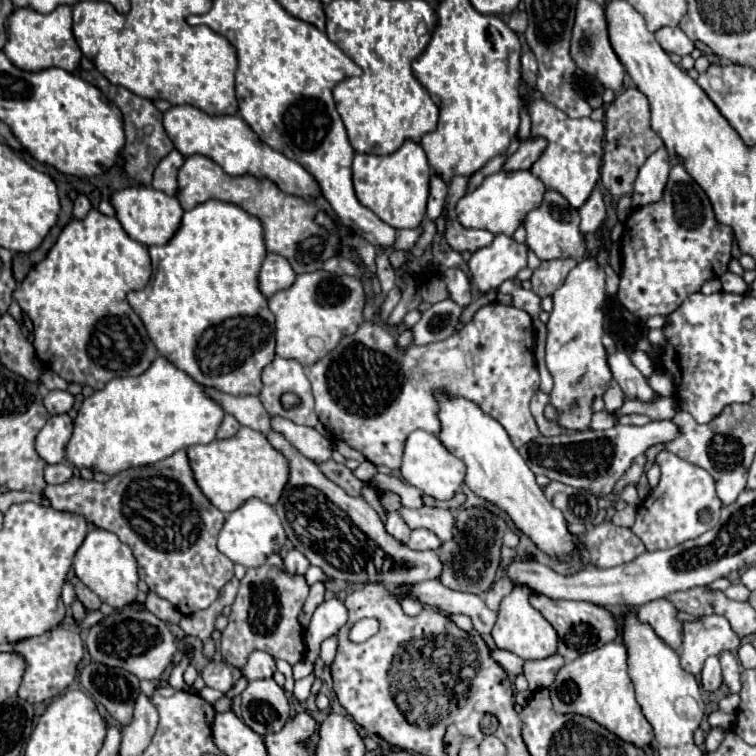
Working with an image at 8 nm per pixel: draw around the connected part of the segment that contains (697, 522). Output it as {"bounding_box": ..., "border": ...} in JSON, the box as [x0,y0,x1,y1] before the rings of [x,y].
{"bounding_box":[632,450,722,550],"border":[[[662,450],[656,458],[662,468],[662,478],[658,486],[648,494],[636,512],[636,522],[632,532],[644,542],[646,550],[664,550],[686,540],[694,540],[716,526],[720,518],[722,502],[714,490],[714,478],[700,466],[694,466],[676,454]]]}

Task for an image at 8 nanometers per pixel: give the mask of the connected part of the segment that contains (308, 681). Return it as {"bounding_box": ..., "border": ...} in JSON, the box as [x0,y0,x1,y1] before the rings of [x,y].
{"bounding_box":[294,674,314,702],"border":[[[310,674],[308,678],[302,678],[302,680],[298,680],[296,684],[294,684],[294,698],[298,700],[298,702],[306,702],[306,698],[310,696],[310,686],[312,686],[312,682],[314,682],[314,674]]]}

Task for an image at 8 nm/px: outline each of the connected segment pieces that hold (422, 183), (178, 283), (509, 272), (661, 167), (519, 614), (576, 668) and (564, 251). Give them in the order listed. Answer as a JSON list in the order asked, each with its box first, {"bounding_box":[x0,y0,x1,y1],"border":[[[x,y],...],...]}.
[{"bounding_box":[352,140,430,230],"border":[[[406,140],[396,152],[386,156],[356,154],[352,162],[352,180],[358,200],[370,208],[382,222],[396,230],[416,228],[426,212],[426,200],[430,190],[430,164],[422,146],[414,140]]]},{"bounding_box":[128,200,276,396],"border":[[[208,200],[184,212],[174,238],[164,246],[150,246],[154,276],[144,290],[130,292],[128,302],[142,318],[158,352],[176,368],[188,372],[198,384],[232,396],[258,396],[260,374],[274,360],[276,326],[266,296],[258,288],[258,274],[266,258],[262,222],[236,204]]]},{"bounding_box":[468,234,528,292],"border":[[[498,234],[490,246],[472,254],[468,268],[472,274],[474,292],[488,292],[498,288],[504,280],[514,280],[526,268],[528,248],[506,234]]]},{"bounding_box":[632,148,670,206],"border":[[[666,148],[656,150],[640,168],[636,184],[634,184],[634,194],[632,194],[632,206],[646,206],[652,202],[658,202],[662,198],[666,180],[670,172],[670,160]]]},{"bounding_box":[492,586,558,660],"border":[[[516,586],[502,600],[500,610],[498,610],[498,620],[492,630],[492,638],[494,638],[494,644],[502,650],[508,650],[524,660],[540,660],[540,658],[548,658],[556,654],[558,634],[552,628],[552,624],[540,612],[536,612],[536,608],[528,604],[528,594],[530,594],[528,586]]]},{"bounding_box":[550,640,654,748],"border":[[[620,640],[608,642],[564,664],[556,676],[556,682],[550,686],[550,696],[556,712],[576,712],[588,716],[620,736],[624,742],[636,744],[638,748],[644,748],[654,740],[652,726],[644,718],[642,708],[634,698],[634,688],[626,664],[626,648]]]},{"bounding_box":[524,190,586,262],"border":[[[548,190],[544,194],[542,204],[526,216],[524,228],[526,228],[526,244],[540,260],[574,258],[576,262],[580,262],[586,254],[586,240],[584,240],[584,234],[580,232],[578,210],[572,208],[568,200],[554,190]]]}]

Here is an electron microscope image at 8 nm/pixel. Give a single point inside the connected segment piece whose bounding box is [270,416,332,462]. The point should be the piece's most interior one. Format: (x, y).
(306, 440)

